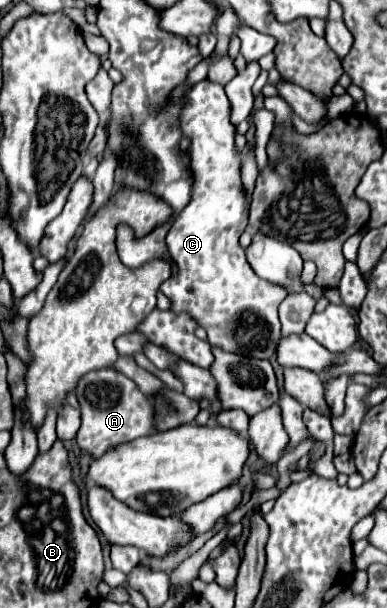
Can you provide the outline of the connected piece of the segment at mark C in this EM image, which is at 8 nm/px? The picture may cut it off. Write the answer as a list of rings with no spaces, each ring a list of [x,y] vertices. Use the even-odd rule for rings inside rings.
[[[210,80],[198,82],[188,92],[188,104],[182,110],[182,132],[192,140],[190,156],[194,170],[194,198],[182,216],[174,222],[170,234],[166,236],[168,250],[178,264],[178,276],[168,278],[160,290],[172,300],[174,312],[188,312],[194,316],[202,328],[208,332],[208,342],[212,346],[220,346],[230,352],[254,356],[254,358],[272,358],[280,338],[280,322],[278,322],[278,306],[282,298],[286,298],[286,290],[278,286],[270,286],[270,282],[258,278],[250,268],[244,250],[238,244],[240,234],[248,226],[248,204],[240,182],[240,158],[234,148],[236,128],[230,124],[230,102],[224,94],[224,86],[214,84]]]

